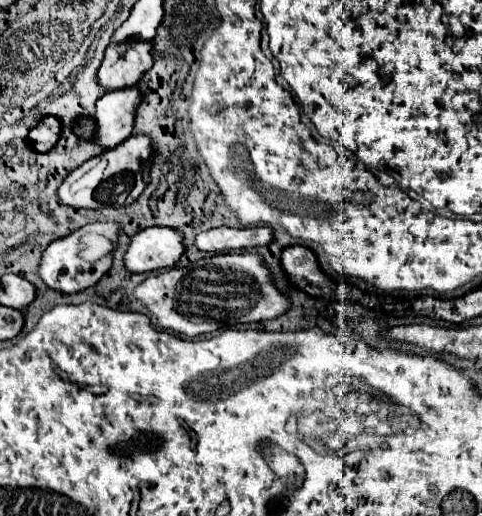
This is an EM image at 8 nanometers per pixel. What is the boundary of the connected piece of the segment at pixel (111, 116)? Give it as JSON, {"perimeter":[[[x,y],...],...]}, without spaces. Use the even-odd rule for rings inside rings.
{"perimeter":[[[135,85],[135,87],[107,91],[97,101],[97,121],[99,121],[97,141],[99,145],[103,145],[105,149],[111,149],[123,143],[133,133],[135,111],[141,103],[139,93],[141,91]]]}

